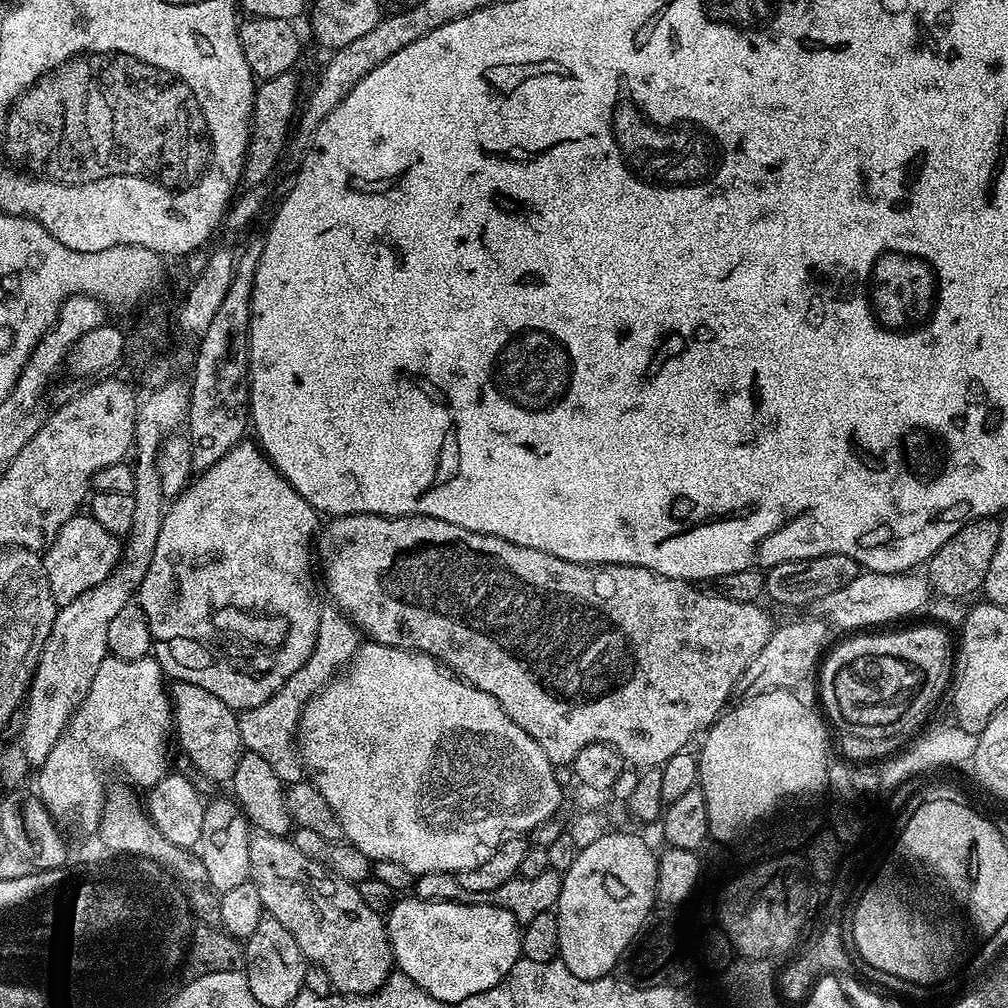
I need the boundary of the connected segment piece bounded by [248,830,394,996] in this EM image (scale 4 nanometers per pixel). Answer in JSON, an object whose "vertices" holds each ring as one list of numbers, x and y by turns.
{"vertices":[[252,830,248,845,248,875,258,886,265,913,290,930,305,961,322,966,337,993,369,996,377,992,394,971,392,947,385,917,362,902,359,887,324,871,306,858,288,836]]}

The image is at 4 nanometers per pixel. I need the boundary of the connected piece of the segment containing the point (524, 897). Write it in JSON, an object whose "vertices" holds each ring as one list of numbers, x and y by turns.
{"vertices":[[549,870,538,874,535,878,526,878,518,874,510,882,498,886,498,890,490,890,486,894,474,894,474,890,462,890,462,886,458,886,455,875,451,872,427,872,413,879,410,892,417,900,441,900,455,904,498,906,502,910,510,910,510,914,514,914,514,918,523,926,530,922,530,918,538,918,538,914,553,911,561,890,561,873]]}

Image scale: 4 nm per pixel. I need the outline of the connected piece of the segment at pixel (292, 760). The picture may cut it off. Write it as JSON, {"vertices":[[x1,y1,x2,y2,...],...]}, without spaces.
{"vertices":[[336,614,333,620,321,618,318,622,316,645,308,661,273,696,262,702,262,706,245,708,237,715,238,734,245,749,258,754,258,758,266,761,285,785,297,784,306,776,304,763,301,762,300,753,296,749,300,715,304,713,309,700,347,665,361,643,361,633,347,616]]}

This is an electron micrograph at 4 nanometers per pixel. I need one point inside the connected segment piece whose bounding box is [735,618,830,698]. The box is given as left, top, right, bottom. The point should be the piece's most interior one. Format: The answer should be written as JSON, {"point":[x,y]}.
{"point":[796,649]}

